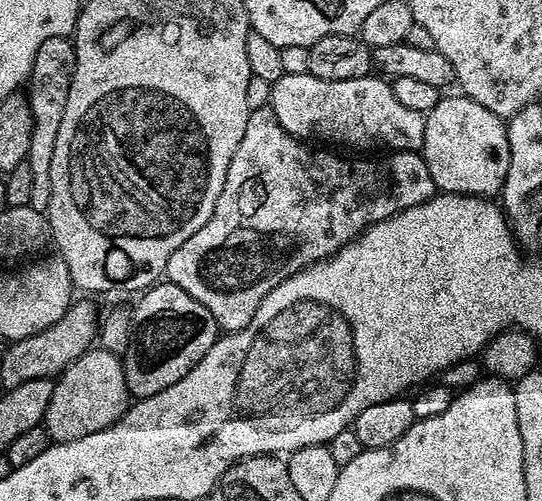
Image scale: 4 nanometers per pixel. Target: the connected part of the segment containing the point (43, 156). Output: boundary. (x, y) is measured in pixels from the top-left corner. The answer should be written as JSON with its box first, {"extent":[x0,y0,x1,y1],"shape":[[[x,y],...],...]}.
{"extent":[25,36,75,212],"shape":[[[68,36],[49,37],[44,41],[41,49],[37,49],[33,69],[25,84],[27,104],[33,117],[33,136],[31,148],[27,154],[27,164],[33,169],[33,197],[31,206],[41,212],[46,212],[51,196],[51,182],[49,181],[49,169],[53,161],[53,149],[55,148],[54,135],[57,129],[61,129],[61,117],[65,117],[65,101],[69,101],[69,85],[73,81],[73,69],[75,68],[75,44]]]}

